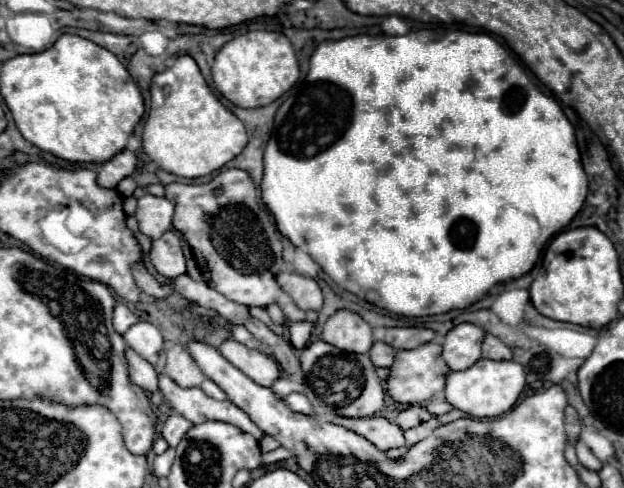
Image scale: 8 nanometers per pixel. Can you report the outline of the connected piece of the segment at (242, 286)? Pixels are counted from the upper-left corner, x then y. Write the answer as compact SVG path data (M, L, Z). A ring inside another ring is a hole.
M223 169L211 183L203 185L171 183L165 187L165 197L175 205L173 227L181 231L191 245L207 285L235 303L247 307L267 307L277 303L289 321L305 319L305 311L301 311L275 281L275 275L281 269L279 231L273 217L257 201L255 185L247 171ZM217 185L223 187L221 195L213 193ZM251 203L255 203L255 209L249 207Z

